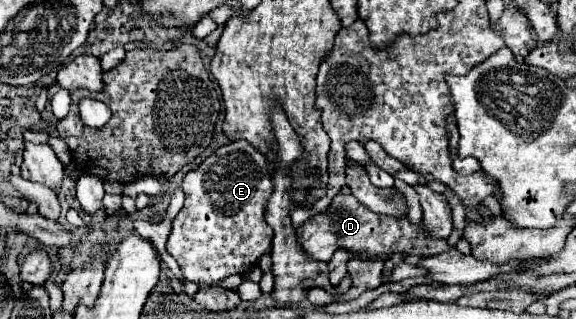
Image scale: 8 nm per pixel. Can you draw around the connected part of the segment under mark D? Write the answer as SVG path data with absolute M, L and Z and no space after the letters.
M336 194L332 204L324 214L314 216L298 228L298 240L314 260L328 262L338 248L348 248L352 252L370 252L376 256L392 256L396 252L418 254L418 256L434 256L448 248L446 240L434 240L428 236L424 226L414 226L408 218L392 218L374 214L370 208L362 206L352 194Z

